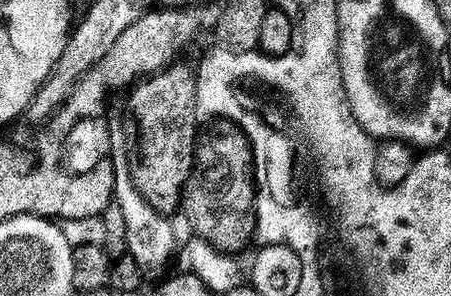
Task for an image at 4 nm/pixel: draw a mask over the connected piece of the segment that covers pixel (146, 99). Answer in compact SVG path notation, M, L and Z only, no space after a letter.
M182 62L140 81L132 89L133 97L129 100L129 108L133 111L133 124L137 127L137 137L132 137L131 144L135 151L132 153L131 174L139 194L155 209L164 214L172 214L182 207L186 184L193 175L195 153L199 143L197 127L199 121L196 114L197 104L197 74L196 71Z

